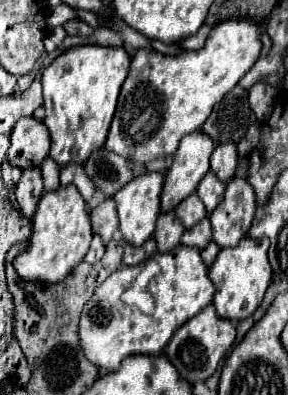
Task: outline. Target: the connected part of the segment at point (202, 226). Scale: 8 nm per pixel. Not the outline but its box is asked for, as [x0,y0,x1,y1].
[181,217,211,249]

